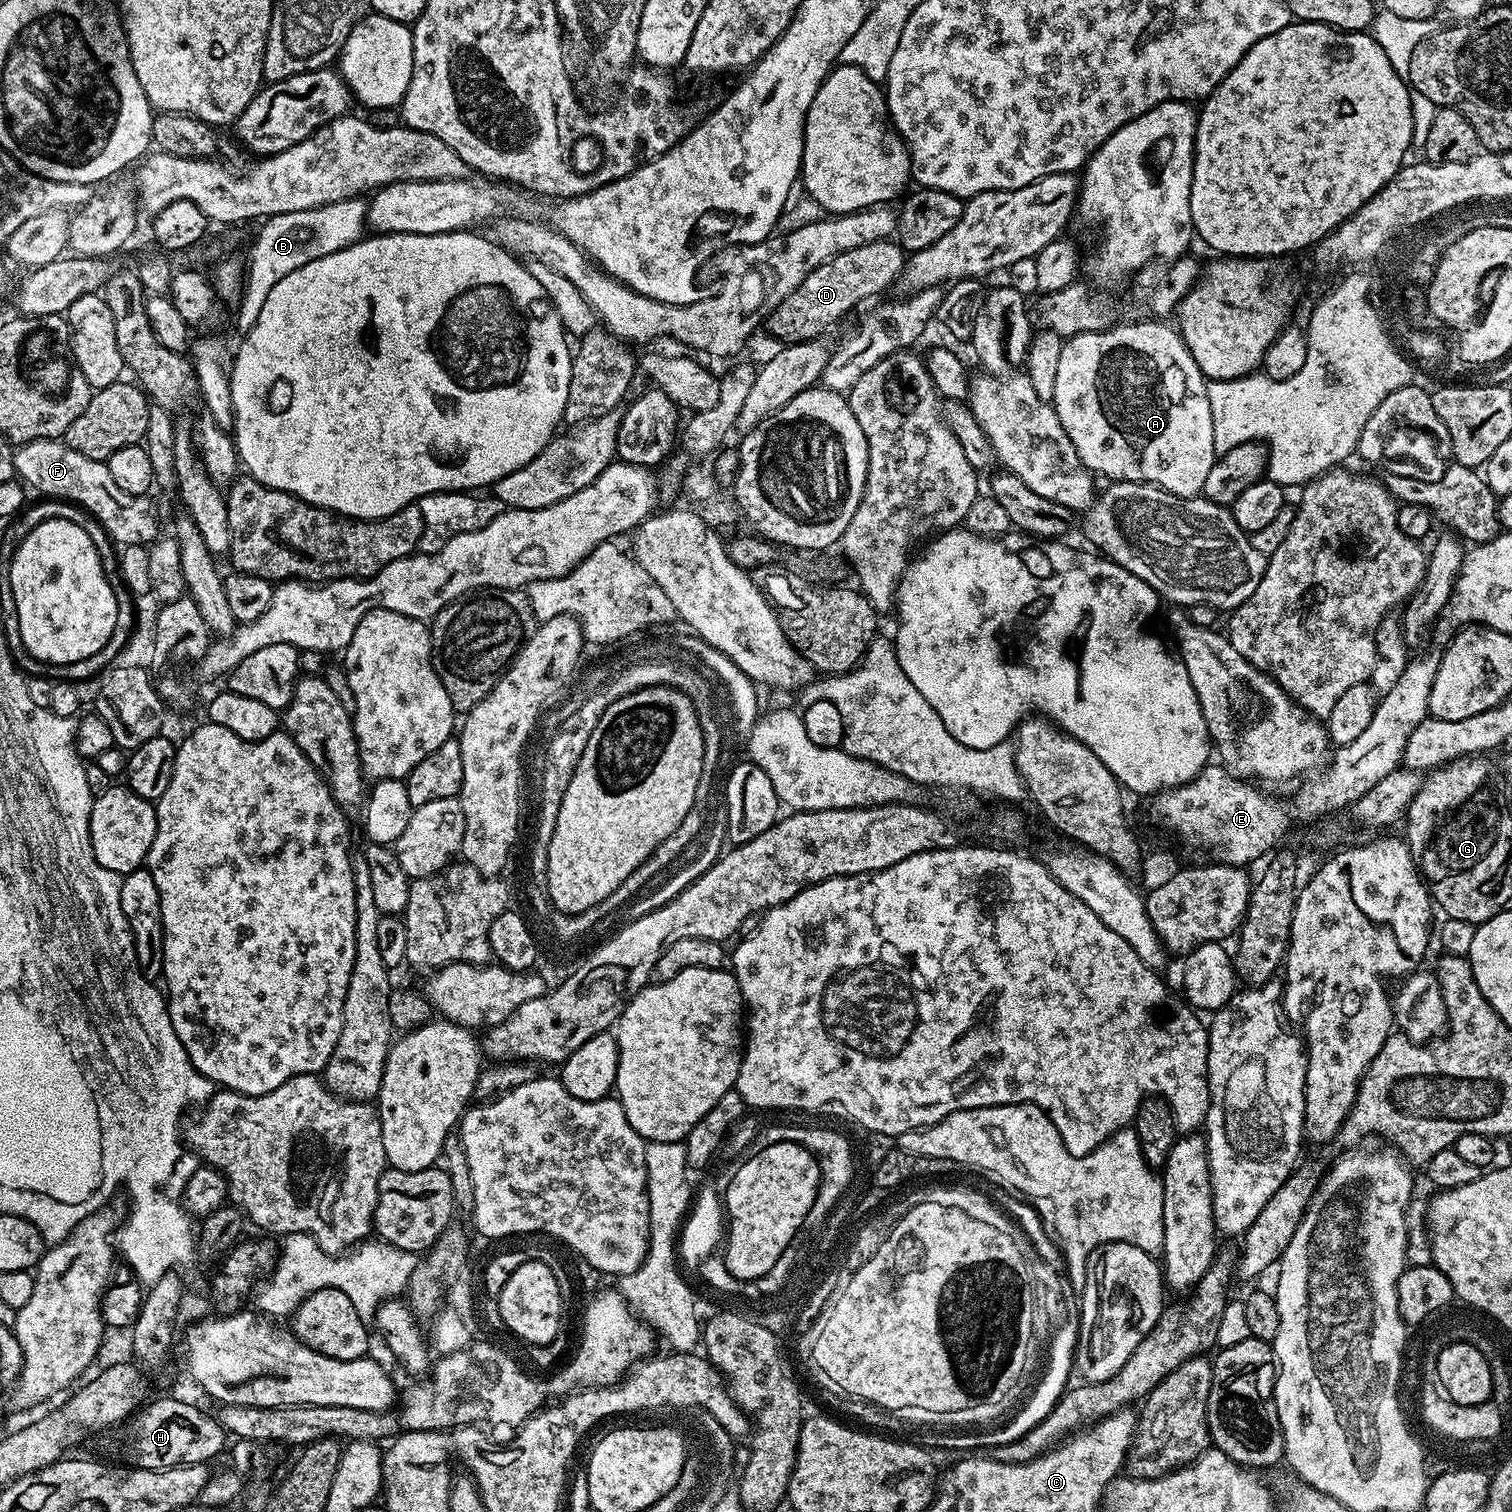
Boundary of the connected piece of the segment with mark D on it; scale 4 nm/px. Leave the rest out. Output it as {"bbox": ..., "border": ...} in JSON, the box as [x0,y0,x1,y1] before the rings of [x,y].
{"bbox":[770,239,906,342],"border":[[[895,239],[870,242],[866,246],[858,246],[854,250],[846,250],[838,254],[830,262],[818,266],[783,300],[770,317],[772,332],[780,342],[810,341],[823,337],[823,332],[831,324],[836,324],[851,308],[884,292],[892,283],[901,279],[906,253]]]}

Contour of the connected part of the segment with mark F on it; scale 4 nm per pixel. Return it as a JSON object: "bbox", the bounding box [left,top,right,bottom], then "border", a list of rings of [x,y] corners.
{"bbox":[15,438,162,546],"border":[[[60,438],[32,440],[29,444],[19,445],[15,453],[16,476],[29,489],[37,488],[42,494],[41,497],[59,498],[83,508],[108,531],[108,535],[117,545],[148,546],[161,535],[162,529],[156,521],[151,499],[148,496],[135,496],[126,494],[126,490],[118,490],[105,461],[91,460],[86,458],[86,454],[78,454],[78,450],[74,450]]]}

